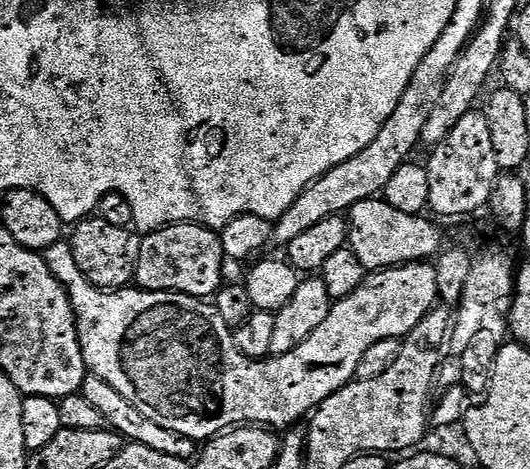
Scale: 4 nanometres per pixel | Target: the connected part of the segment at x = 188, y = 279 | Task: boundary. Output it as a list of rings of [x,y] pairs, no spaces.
[[[176,222],[172,226],[162,226],[158,230],[151,230],[145,235],[146,239],[138,242],[138,259],[134,265],[133,285],[140,290],[155,290],[156,292],[172,292],[173,294],[187,294],[193,298],[203,300],[213,299],[222,289],[222,240],[219,231],[200,222]]]

